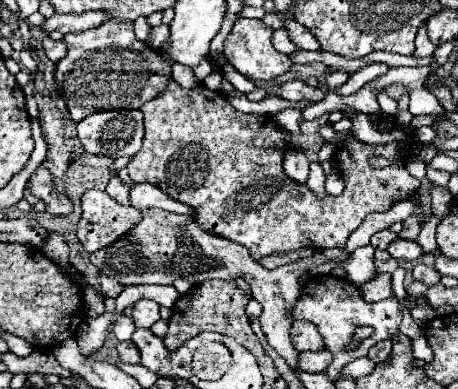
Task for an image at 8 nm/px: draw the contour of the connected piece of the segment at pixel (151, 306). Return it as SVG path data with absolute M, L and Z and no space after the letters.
M137 301L133 305L133 321L135 327L149 329L153 323L159 321L159 305L155 301Z

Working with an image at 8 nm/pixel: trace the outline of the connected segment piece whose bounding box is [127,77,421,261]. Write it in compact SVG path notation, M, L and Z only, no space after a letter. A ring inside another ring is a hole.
M173 77L169 79L167 89L143 105L141 111L145 115L145 137L141 151L135 153L127 165L131 180L159 185L173 199L191 205L195 209L195 219L203 225L203 229L245 245L255 261L299 247L309 247L315 251L345 247L349 235L363 223L367 215L391 209L395 203L409 199L421 185L405 167L409 157L417 155L415 149L419 145L415 133L411 135L409 131L403 141L393 141L387 145L367 145L355 135L347 135L339 145L335 145L333 153L333 167L345 181L345 191L339 197L319 197L307 185L289 181L289 177L283 173L285 133L273 115L241 113L221 91L213 91L203 83L197 83L193 89L185 89ZM373 155L387 157L391 165L383 169L369 167L369 157Z

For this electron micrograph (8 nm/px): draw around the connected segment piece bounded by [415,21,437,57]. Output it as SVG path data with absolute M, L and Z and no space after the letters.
M426 21L423 22L419 28L415 43L417 43L417 49L415 49L415 57L431 57L431 55L435 53L437 45L433 45L433 43L429 41L427 36Z

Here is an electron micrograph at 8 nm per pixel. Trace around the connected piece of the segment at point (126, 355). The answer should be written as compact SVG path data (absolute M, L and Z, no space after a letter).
M123 341L117 345L117 351L119 351L119 359L123 363L131 363L131 365L137 365L141 363L141 357L139 357L139 349L135 343L131 341Z

